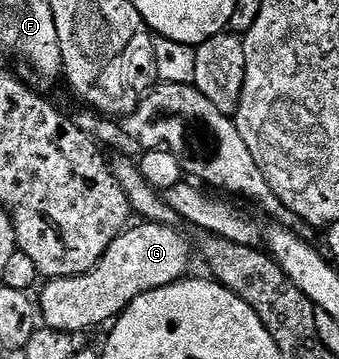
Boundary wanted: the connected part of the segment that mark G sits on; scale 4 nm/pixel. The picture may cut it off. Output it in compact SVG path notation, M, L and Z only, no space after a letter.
M140 223L137 229L131 229L112 240L91 273L58 277L47 282L44 294L38 297L38 309L47 328L63 333L84 333L106 321L115 322L128 305L142 295L174 285L189 276L194 245L179 233L179 228Z

